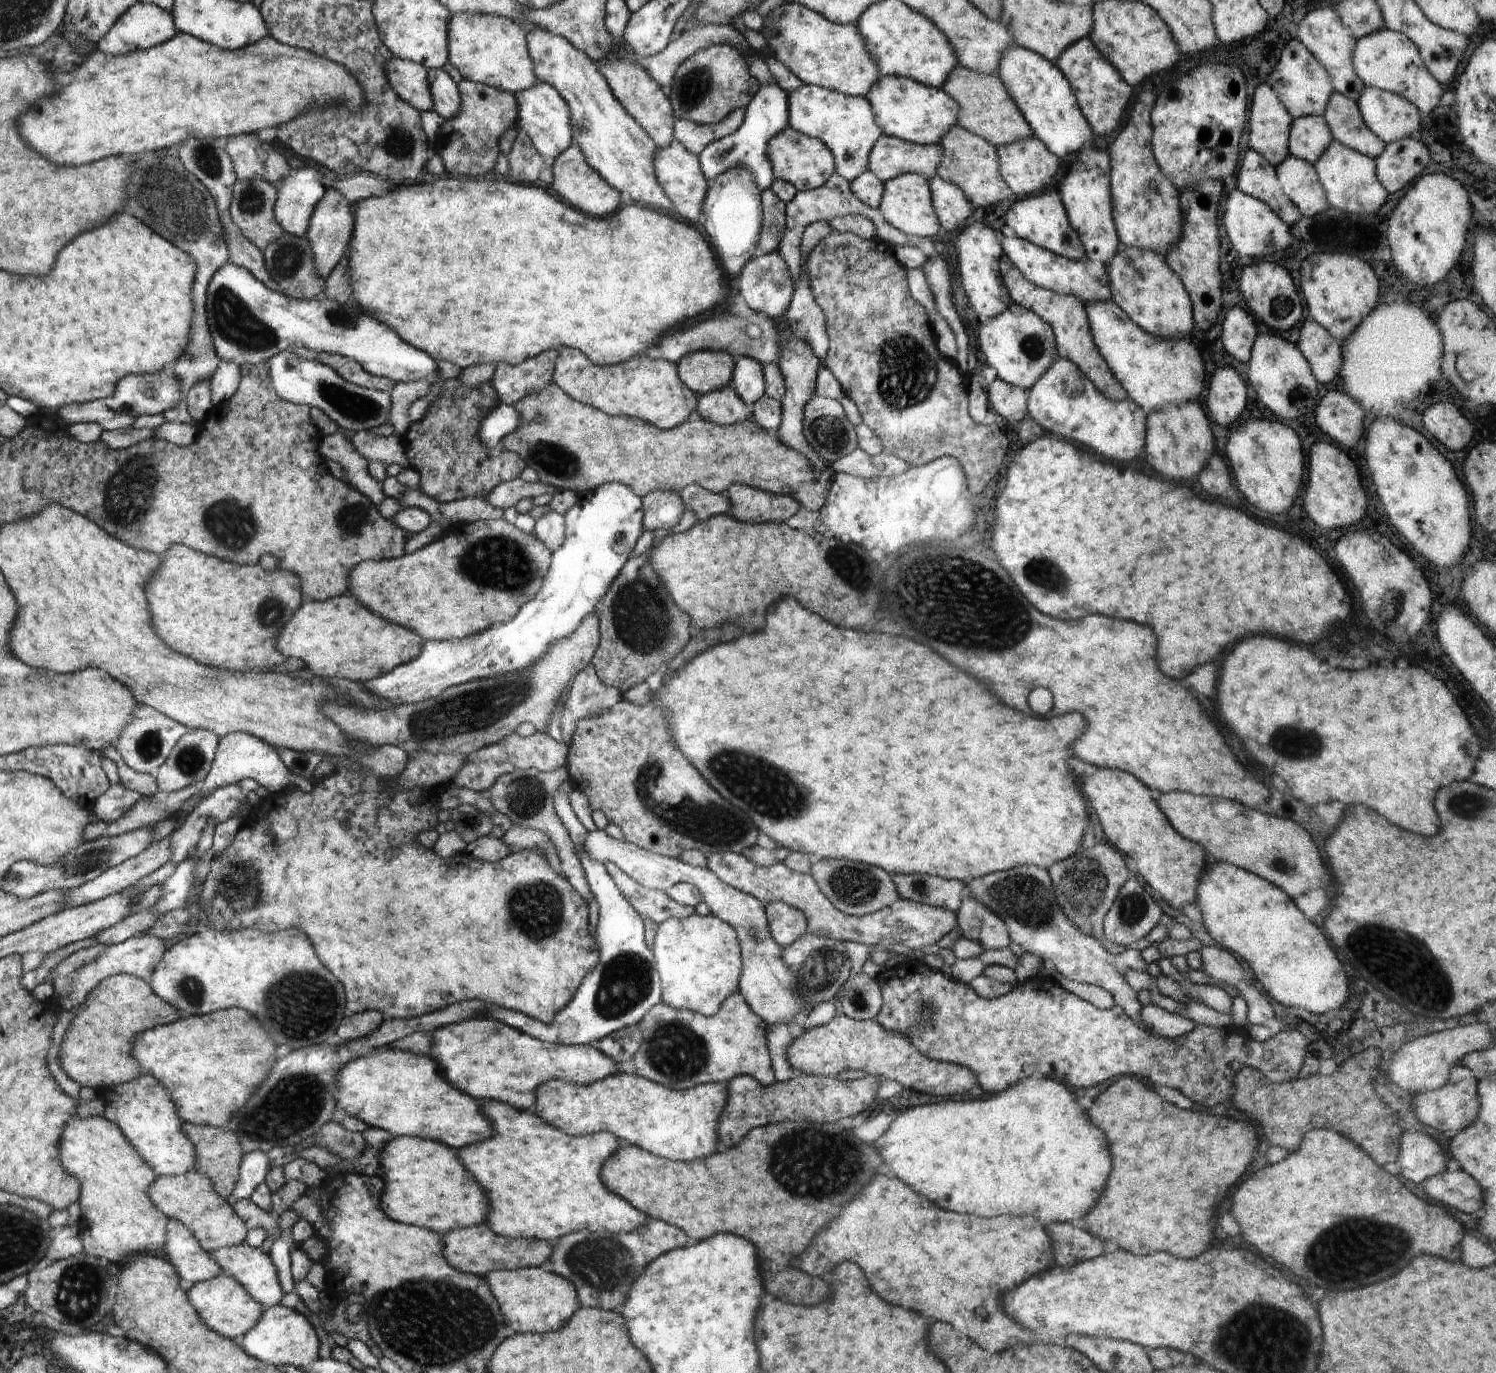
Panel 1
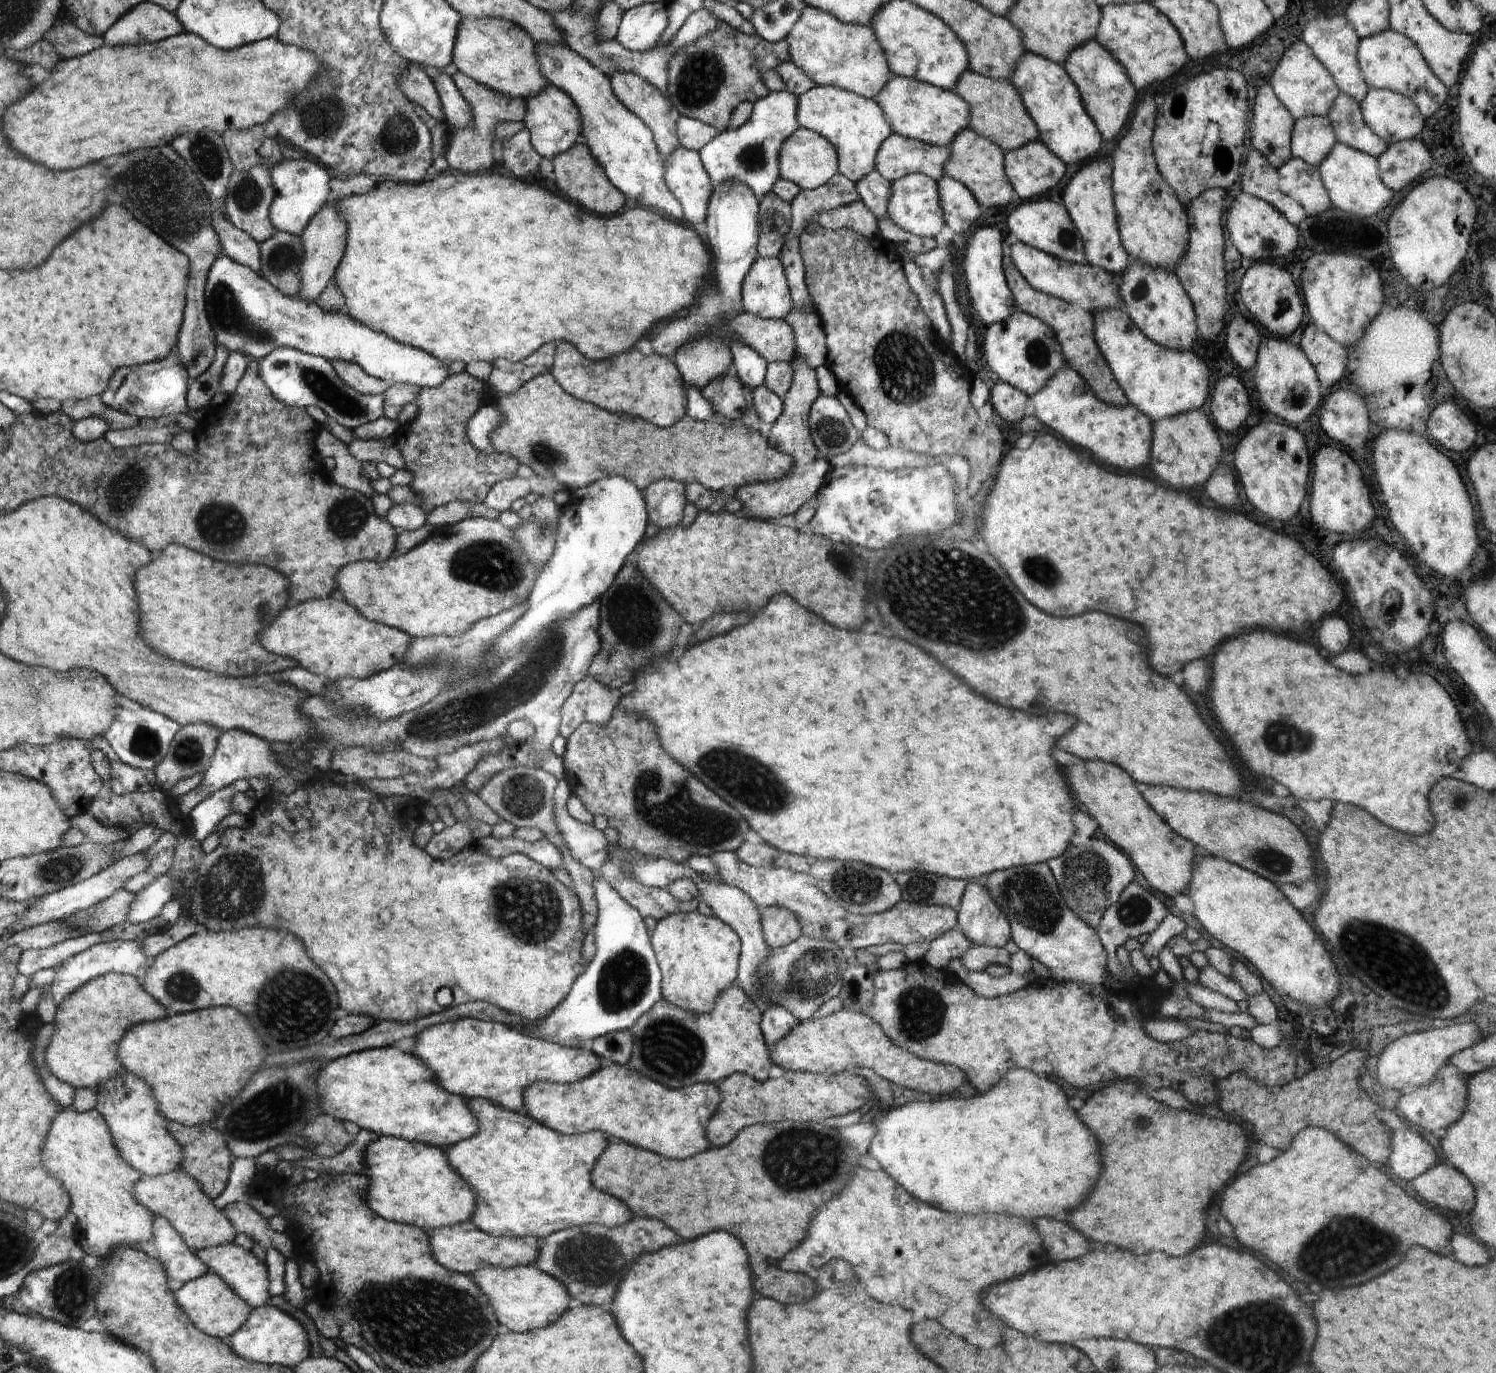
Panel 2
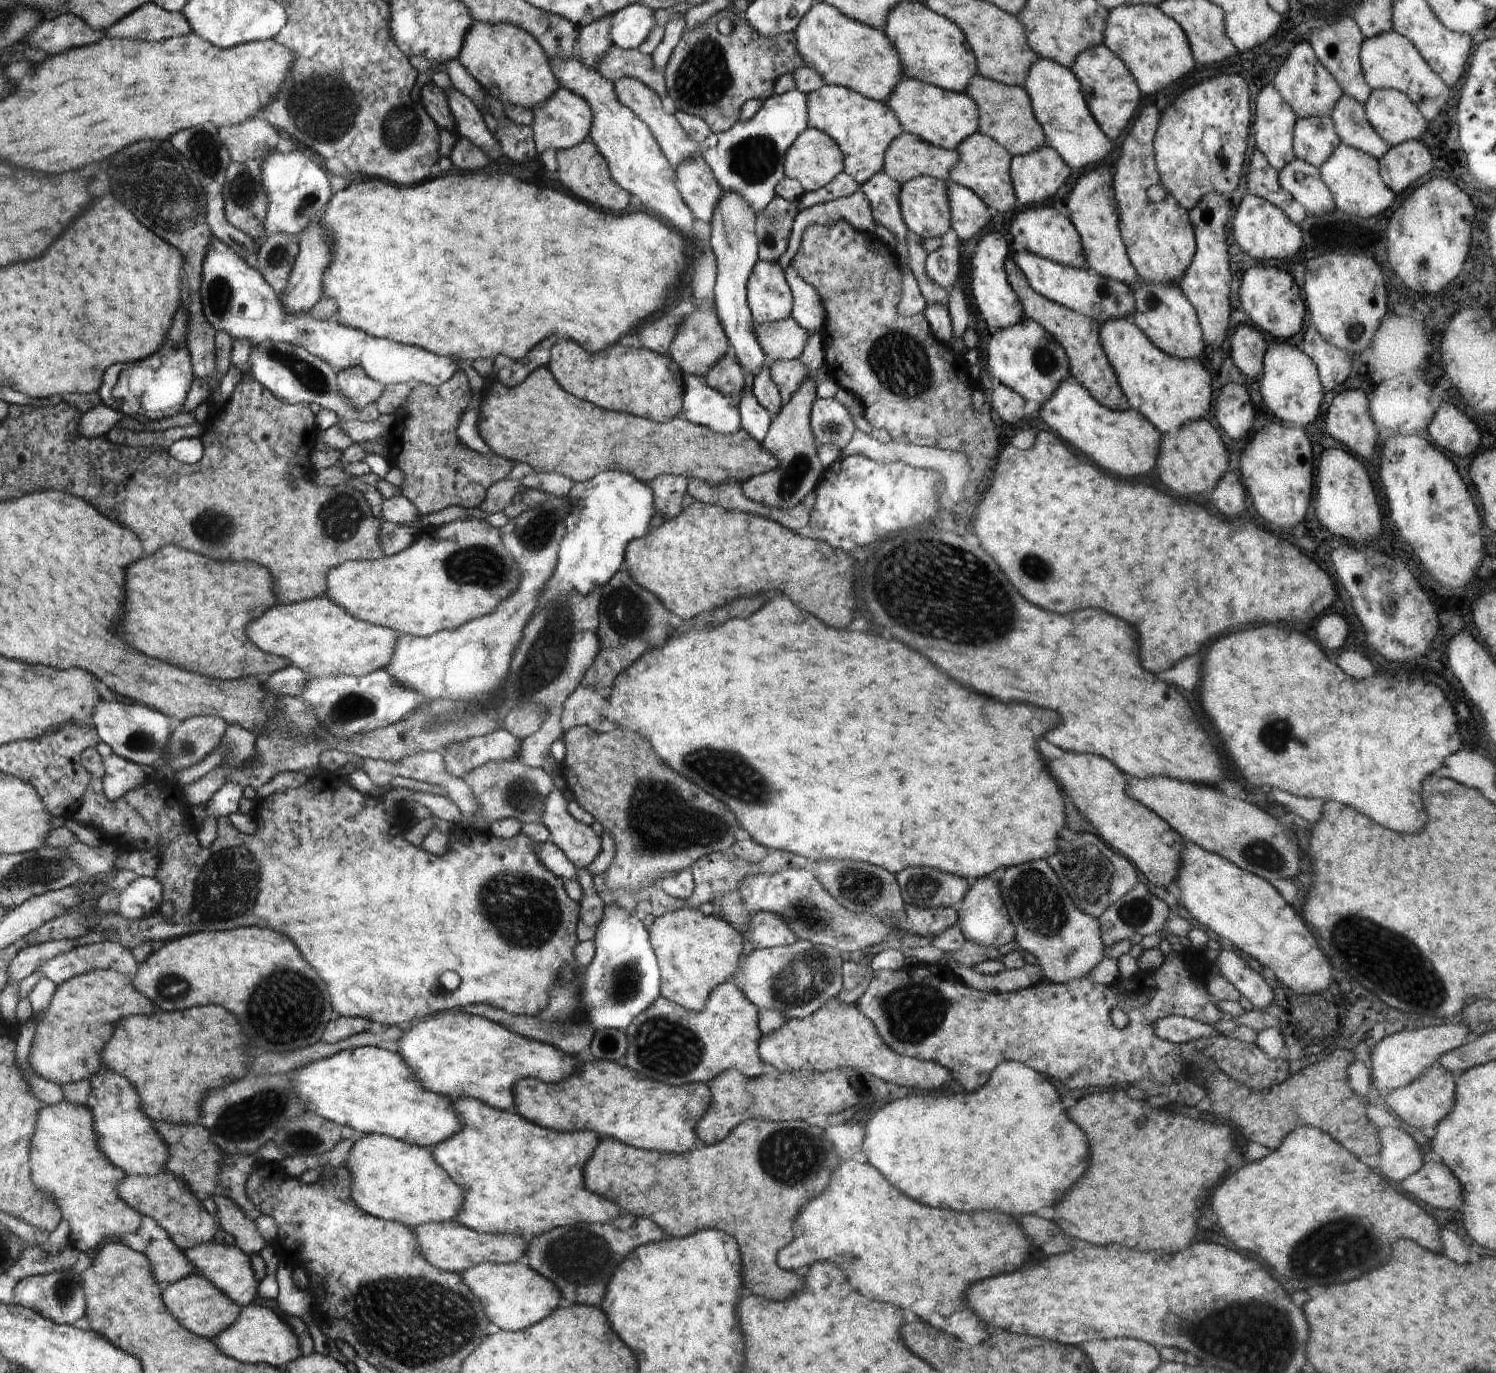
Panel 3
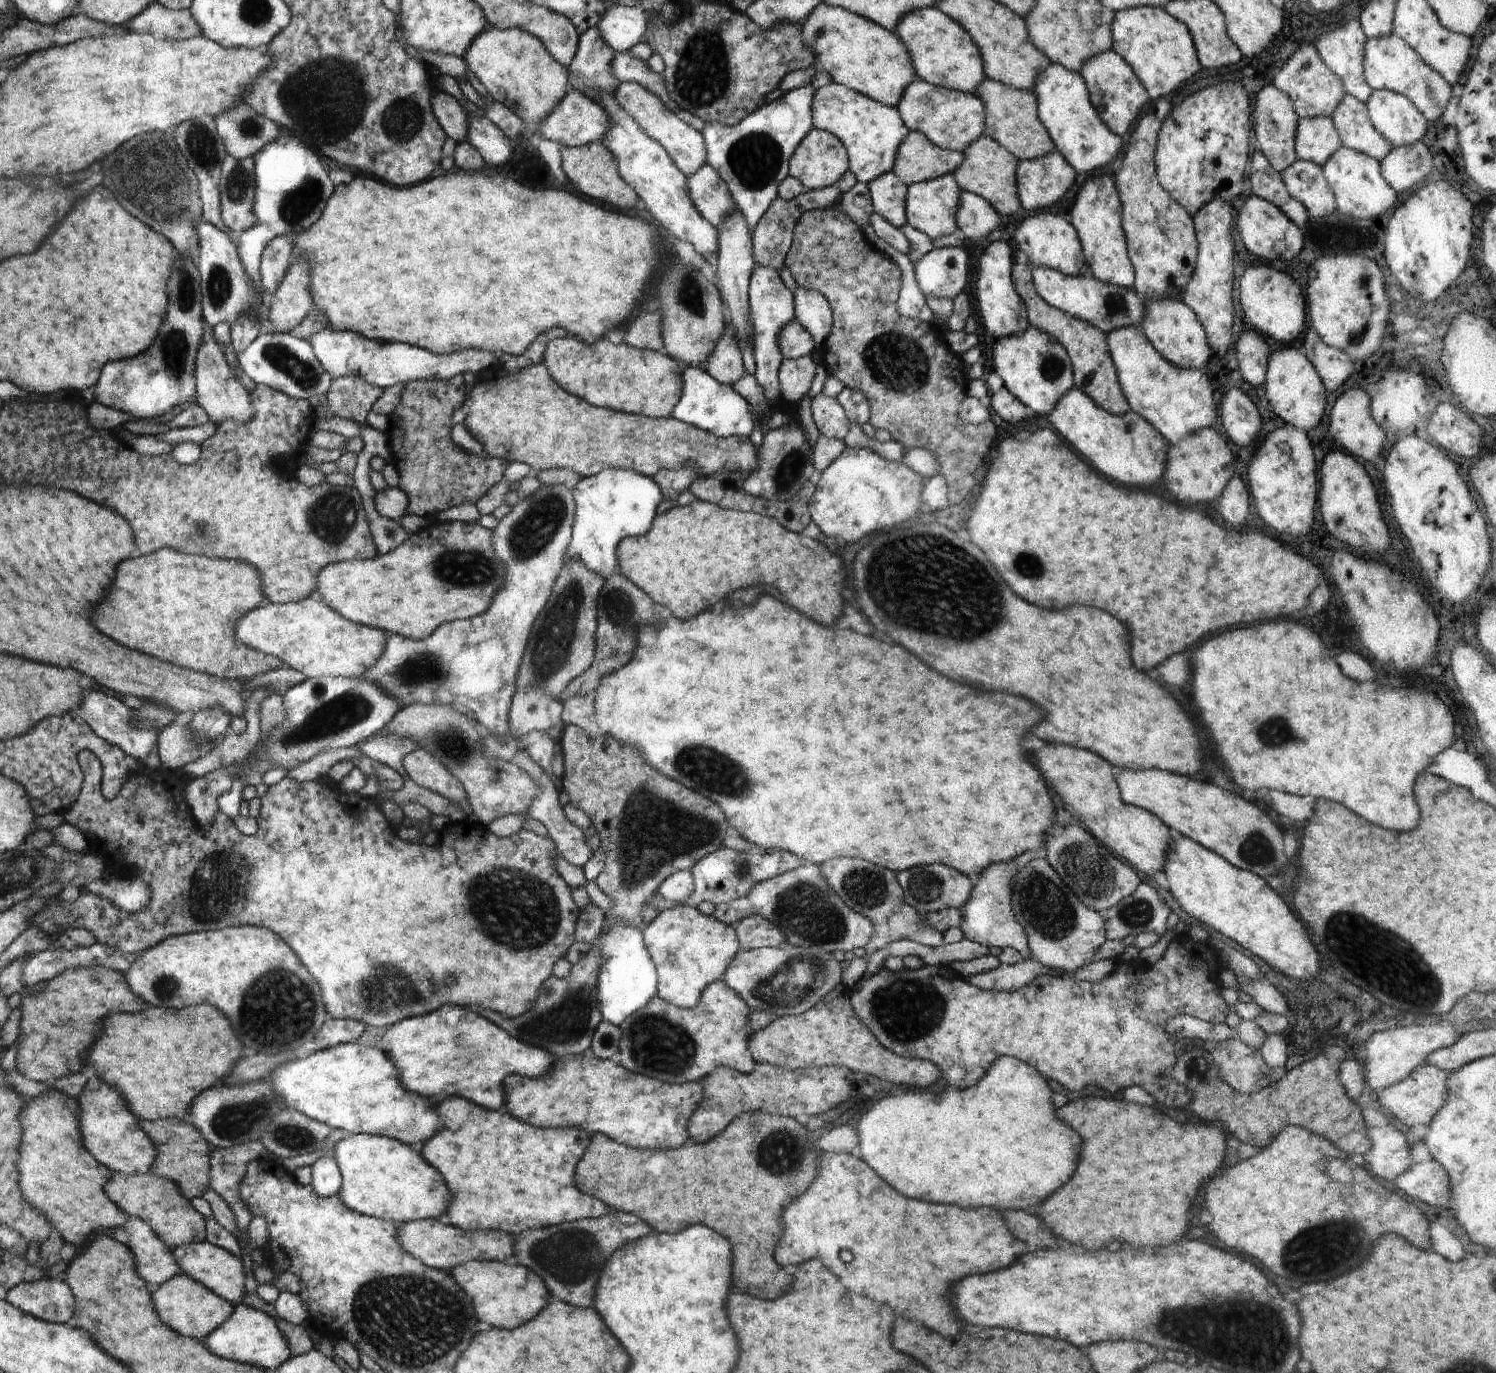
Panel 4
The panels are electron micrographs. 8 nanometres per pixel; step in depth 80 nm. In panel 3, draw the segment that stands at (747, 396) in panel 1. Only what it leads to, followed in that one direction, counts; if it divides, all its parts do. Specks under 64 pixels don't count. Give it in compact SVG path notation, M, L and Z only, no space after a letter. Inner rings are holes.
M722 189L718 202L714 207L713 218L711 224L710 243L708 249L712 250L716 257L716 284L714 288L715 297L714 305L717 317L721 322L724 334L729 340L731 352L735 354L735 360L743 368L748 371L752 377L755 376L765 367L767 356L759 347L755 334L752 328L752 318L747 303L747 282L749 274L752 272L754 265L759 261L759 250L757 243L757 236L755 233L755 220L757 214L755 210L749 206L746 199L738 193Z

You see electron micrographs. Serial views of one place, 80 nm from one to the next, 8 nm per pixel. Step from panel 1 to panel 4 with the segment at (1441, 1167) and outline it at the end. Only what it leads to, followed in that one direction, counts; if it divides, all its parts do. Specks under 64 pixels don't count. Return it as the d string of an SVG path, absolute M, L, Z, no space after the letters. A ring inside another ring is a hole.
M1389 1124L1383 1127L1367 1126L1371 1138L1371 1150L1367 1153L1367 1170L1384 1180L1394 1182L1413 1163L1407 1136Z

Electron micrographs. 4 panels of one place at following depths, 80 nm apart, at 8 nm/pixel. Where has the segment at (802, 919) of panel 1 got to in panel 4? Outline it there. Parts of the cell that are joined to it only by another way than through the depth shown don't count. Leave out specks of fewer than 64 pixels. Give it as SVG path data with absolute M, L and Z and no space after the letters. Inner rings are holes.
M750 915L735 924L735 933L744 950L786 945L785 934L763 916Z

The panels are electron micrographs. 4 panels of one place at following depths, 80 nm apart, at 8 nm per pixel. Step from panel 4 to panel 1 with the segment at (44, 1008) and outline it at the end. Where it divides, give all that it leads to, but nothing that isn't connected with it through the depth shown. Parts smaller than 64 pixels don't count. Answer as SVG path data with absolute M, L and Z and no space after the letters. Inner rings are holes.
M127 974L108 977L78 1005L78 1014L60 1046L60 1064L70 1080L81 1087L98 1090L137 1080L142 1072L141 1065L133 1057L134 1040L150 1028L181 1018L179 1011L157 996L147 981Z

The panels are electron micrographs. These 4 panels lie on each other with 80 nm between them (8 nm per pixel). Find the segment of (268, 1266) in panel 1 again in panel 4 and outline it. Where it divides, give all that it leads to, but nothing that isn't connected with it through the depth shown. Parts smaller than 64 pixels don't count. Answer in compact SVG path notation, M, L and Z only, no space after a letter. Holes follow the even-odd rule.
M208 1241L185 1244L172 1250L177 1263L182 1268L182 1273L186 1273L194 1280L200 1281L206 1288L224 1297L236 1306L244 1299L244 1266L242 1260L236 1258L229 1251L222 1250L221 1247L213 1245Z

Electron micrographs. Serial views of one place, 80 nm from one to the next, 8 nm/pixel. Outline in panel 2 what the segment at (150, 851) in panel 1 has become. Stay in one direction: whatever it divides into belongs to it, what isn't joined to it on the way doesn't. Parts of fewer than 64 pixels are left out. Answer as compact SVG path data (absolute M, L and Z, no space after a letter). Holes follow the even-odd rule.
M136 853L129 857L116 859L108 868L101 870L90 878L81 880L72 886L67 886L62 890L50 893L39 899L38 903L31 905L26 915L23 915L15 925L15 928L2 936L2 940L9 937L12 933L29 927L30 925L39 925L48 921L56 921L58 919L66 919L70 915L76 914L78 911L86 910L95 904L101 903L104 898L112 896L116 890L122 888L132 876L146 872L150 866L150 861L145 853Z

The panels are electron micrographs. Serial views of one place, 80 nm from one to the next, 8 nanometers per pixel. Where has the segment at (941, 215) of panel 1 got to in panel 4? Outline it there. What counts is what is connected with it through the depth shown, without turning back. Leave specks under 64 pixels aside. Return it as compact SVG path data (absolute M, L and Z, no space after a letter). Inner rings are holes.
M960 191L955 223L965 238L982 238L999 222L998 213L986 199L970 191Z

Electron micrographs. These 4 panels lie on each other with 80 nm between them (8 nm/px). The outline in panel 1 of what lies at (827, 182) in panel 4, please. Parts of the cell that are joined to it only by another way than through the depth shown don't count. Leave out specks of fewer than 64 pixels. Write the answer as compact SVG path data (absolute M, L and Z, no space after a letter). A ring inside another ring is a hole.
M786 126L782 130L782 134L770 140L768 156L770 156L774 179L784 180L792 184L798 191L819 188L826 183L826 180L830 179L830 176L835 174L834 156L830 152L830 148L822 140L810 138L790 126Z

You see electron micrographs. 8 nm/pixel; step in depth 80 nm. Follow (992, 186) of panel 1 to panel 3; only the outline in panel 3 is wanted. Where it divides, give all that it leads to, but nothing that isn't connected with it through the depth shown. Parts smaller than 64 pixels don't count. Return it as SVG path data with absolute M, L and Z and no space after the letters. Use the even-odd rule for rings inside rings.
M978 131L967 136L958 147L958 162L950 169L948 180L970 189L992 211L1006 212L1016 206L1017 196L1010 176L1011 155L1001 144Z

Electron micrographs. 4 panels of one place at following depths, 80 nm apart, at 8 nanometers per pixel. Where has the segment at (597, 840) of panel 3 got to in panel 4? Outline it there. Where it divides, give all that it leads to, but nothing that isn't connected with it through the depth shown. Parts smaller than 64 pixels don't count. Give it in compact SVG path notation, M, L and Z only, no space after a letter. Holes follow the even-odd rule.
M522 748L514 755L512 763L516 763L520 768L523 768L526 772L529 772L541 786L541 794L534 800L534 804L531 805L528 818L534 818L538 822L542 822L548 830L548 837L550 837L557 847L557 852L574 866L582 868L590 857L593 851L590 849L586 838L584 837L584 830L579 829L578 826L574 826L568 818L565 817L563 807L560 805L558 798L560 794L557 791L557 781L554 779L552 774L548 774L539 764L536 764L528 754L526 754Z

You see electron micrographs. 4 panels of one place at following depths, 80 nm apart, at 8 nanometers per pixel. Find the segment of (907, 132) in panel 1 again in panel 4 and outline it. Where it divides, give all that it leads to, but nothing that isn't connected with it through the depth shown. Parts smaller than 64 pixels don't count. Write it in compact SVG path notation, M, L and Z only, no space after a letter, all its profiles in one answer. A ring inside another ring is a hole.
M914 79L902 93L895 106L909 131L918 131L932 144L951 151L966 150L985 127L984 103L976 94L939 87L922 79Z

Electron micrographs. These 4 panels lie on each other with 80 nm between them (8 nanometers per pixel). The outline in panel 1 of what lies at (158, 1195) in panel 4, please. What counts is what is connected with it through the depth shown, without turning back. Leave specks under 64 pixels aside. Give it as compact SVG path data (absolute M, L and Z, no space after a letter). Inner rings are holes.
M191 1171L180 1175L160 1175L149 1188L150 1200L166 1218L182 1222L208 1252L245 1243L248 1228L234 1213L233 1206L213 1188L206 1174Z

